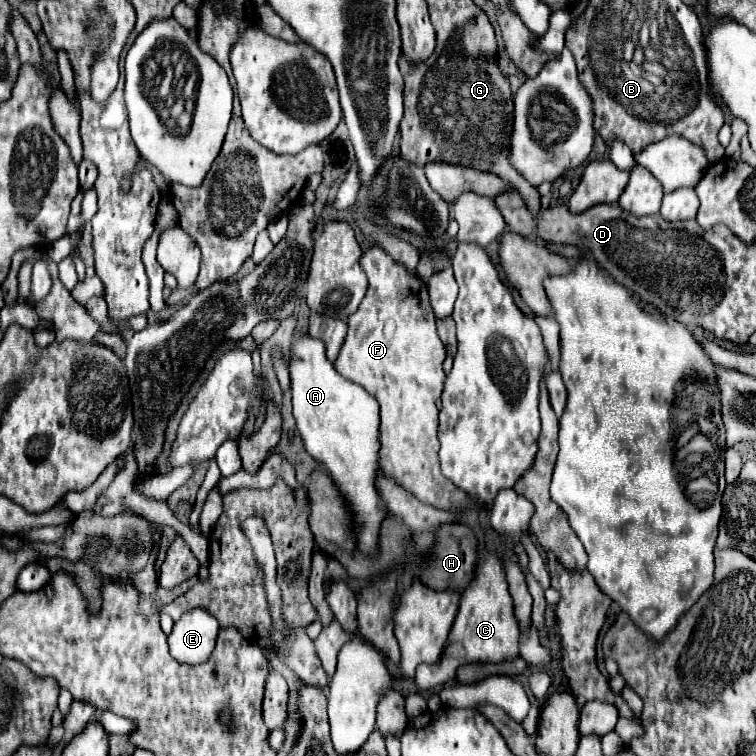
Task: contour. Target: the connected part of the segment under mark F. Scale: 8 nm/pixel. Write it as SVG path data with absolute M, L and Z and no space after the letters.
M380 246L368 248L360 260L360 266L368 276L370 286L358 310L348 318L348 326L350 326L348 336L340 350L338 360L334 362L334 368L350 382L356 382L364 390L368 390L380 404L380 468L384 470L384 474L394 478L400 486L404 486L424 504L448 512L466 506L476 508L468 500L468 494L452 486L452 482L444 478L444 474L440 472L438 438L436 438L436 430L438 430L436 398L440 398L446 378L442 370L446 350L436 334L436 316L432 314L426 284L418 276L410 274L404 266L396 264L388 254L384 254L384 250L380 250Z

